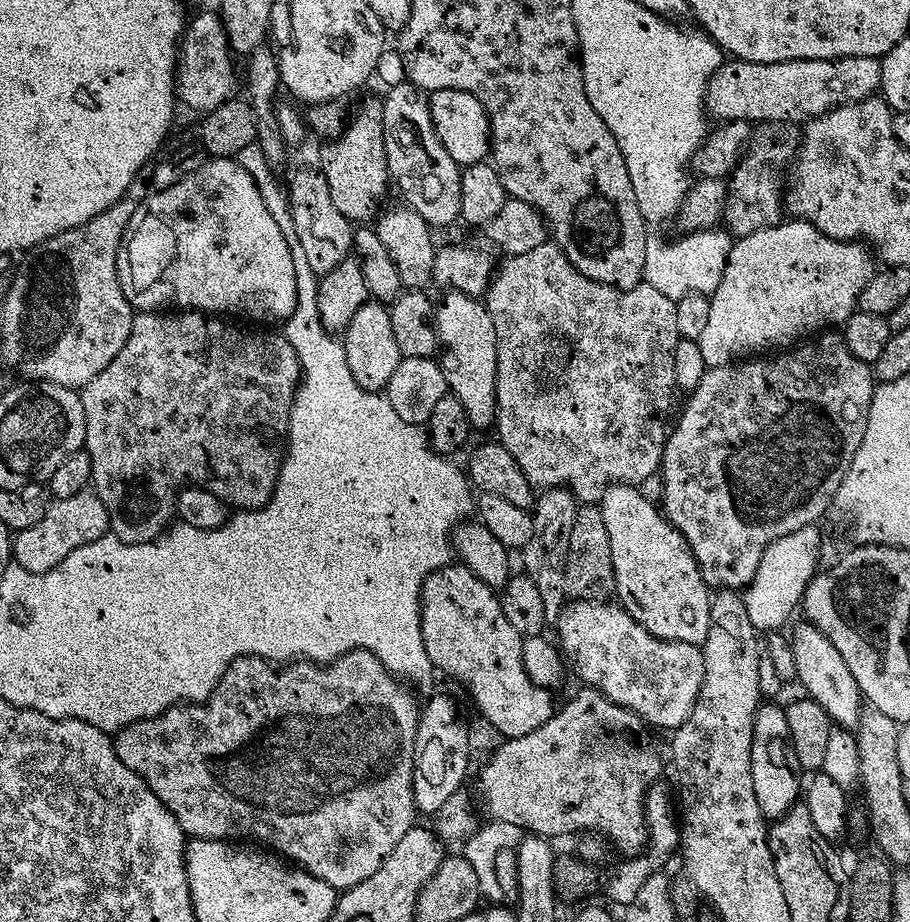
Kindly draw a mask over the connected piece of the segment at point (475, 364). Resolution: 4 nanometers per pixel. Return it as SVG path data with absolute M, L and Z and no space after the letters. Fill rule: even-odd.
M445 291L435 305L436 337L440 340L438 363L448 383L448 392L462 402L473 429L493 427L496 418L496 335L483 299L461 292Z

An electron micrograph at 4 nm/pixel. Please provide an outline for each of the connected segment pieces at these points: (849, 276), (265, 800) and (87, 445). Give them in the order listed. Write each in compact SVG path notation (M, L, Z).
M788 218L779 224L770 226L766 230L754 230L754 234L746 234L739 237L726 254L722 278L718 282L718 286L711 289L710 292L710 322L706 322L706 330L702 330L698 341L702 350L705 369L743 362L755 357L757 354L768 354L773 350L788 350L793 346L799 345L805 338L815 337L825 330L832 330L837 326L843 325L844 321L851 318L853 312L857 311L862 290L866 290L866 282L870 282L872 273L877 271L877 268L878 264L874 259L873 253L863 243L854 240L835 240L830 238L826 234L822 234L822 230L818 230L808 220Z
M356 648L331 664L313 664L310 660L298 660L277 667L260 656L238 656L222 674L211 698L203 704L181 702L148 720L139 720L121 728L114 736L116 756L122 766L130 766L130 770L134 770L134 774L138 774L148 783L150 790L158 794L162 806L166 806L166 810L174 814L185 837L240 842L245 839L243 836L249 836L252 839L249 841L259 842L275 850L293 865L322 878L322 882L326 882L331 888L353 888L358 886L358 882L366 882L366 878L370 878L370 874L374 874L374 870L382 866L390 850L394 850L394 846L402 842L402 837L413 828L418 819L412 793L412 775L420 708L418 700L416 704L415 698L403 686L405 687L397 677L385 670L380 659L367 648Z
M176 310L171 314L161 314L159 311L140 312L139 314L133 315L130 338L126 338L126 346L122 346L122 350L118 350L118 354L114 354L114 362L110 362L110 366L106 366L106 370L102 370L102 374L90 378L90 382L86 382L84 387L79 389L82 410L86 418L86 434L84 435L83 451L87 452L90 458L90 466L92 467L91 487L98 494L98 498L102 498L102 502L106 506L111 535L117 536L119 540L125 540L127 544L145 544L147 540L156 539L161 532L169 527L170 521L173 519L173 505L175 505L176 502L176 493L179 492L181 488L191 486L210 490L210 494L214 494L219 500L224 501L225 504L236 510L258 509L272 497L272 491L276 488L276 479L280 473L280 461L282 459L282 440L281 437L280 440L276 437L276 432L284 434L288 431L288 419L290 418L290 410L292 409L292 399L296 397L296 387L300 384L300 359L294 350L294 346L290 346L287 336L281 334L279 331L260 330L264 332L251 332L250 329L239 328L236 324L239 323L229 322L227 319L221 318L216 314L205 314L202 312L193 312L191 310Z

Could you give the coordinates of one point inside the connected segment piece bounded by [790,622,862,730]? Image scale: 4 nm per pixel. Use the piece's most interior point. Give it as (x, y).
(819, 668)

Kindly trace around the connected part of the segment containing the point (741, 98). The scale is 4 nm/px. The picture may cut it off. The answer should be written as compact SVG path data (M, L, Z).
M875 56L787 60L773 64L732 58L721 63L708 80L706 112L716 122L764 120L760 122L771 122L773 125L800 124L843 104L856 104L859 100L877 95L879 86L880 62Z

